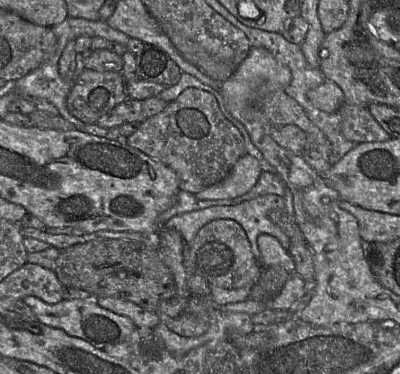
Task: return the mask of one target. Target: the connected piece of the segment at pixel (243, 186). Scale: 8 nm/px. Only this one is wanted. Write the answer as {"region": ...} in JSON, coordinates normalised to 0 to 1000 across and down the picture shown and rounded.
{"region":[[[615,409],[588,436],[553,484],[488,516],[498,535],[583,532],[618,516],[645,484],[655,460],[648,430]]]}

